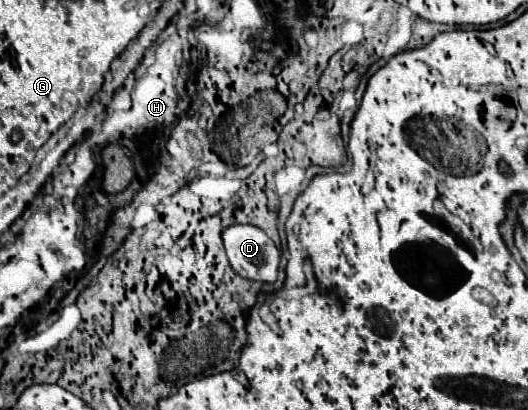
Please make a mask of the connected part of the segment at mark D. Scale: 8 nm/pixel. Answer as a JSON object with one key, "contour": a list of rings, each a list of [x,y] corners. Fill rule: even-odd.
{"contour":[[[233,224],[221,232],[223,246],[233,270],[249,280],[275,282],[279,250],[257,226]]]}

